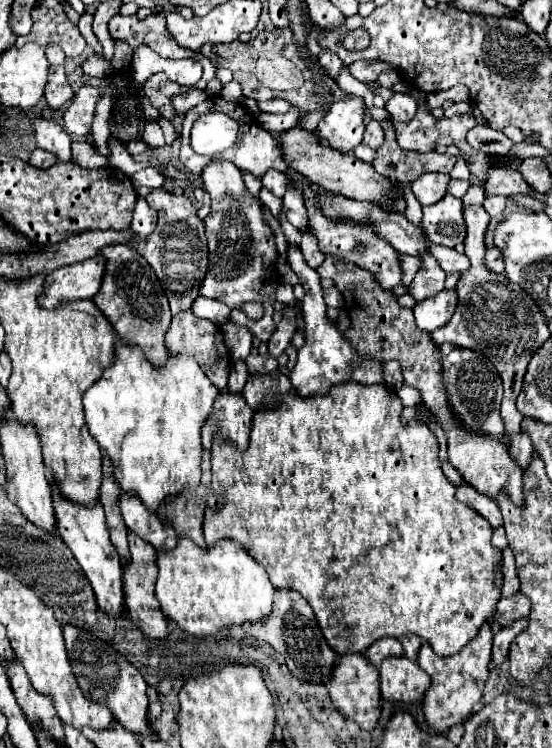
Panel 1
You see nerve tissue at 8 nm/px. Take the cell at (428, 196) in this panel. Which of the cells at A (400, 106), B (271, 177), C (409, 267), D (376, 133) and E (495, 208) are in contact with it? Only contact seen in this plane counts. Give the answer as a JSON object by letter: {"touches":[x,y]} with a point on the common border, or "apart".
{"A":"apart","B":"apart","C":"apart","D":"apart","E":"apart"}

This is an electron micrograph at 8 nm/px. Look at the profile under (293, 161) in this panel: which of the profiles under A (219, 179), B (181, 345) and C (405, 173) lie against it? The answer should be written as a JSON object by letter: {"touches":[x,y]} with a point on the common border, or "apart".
{"A":"apart","B":"apart","C":{"touches":[381,174]}}

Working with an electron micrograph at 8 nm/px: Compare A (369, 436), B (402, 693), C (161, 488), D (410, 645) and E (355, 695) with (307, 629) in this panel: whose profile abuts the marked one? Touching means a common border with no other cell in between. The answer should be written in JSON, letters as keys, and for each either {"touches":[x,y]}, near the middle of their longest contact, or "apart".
{"A":{"touches":[314,616]},"B":"apart","C":"apart","D":"apart","E":{"touches":[333,670]}}

